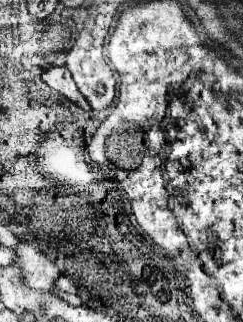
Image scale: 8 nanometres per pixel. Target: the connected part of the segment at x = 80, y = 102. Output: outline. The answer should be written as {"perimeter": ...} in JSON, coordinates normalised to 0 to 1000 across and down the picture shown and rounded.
{"perimeter":[[[239,202],[198,208],[189,220],[173,220],[173,245],[181,245],[214,276],[230,276],[230,283],[255,289],[263,301],[280,301],[296,320],[313,320],[321,332],[370,339],[362,314],[329,295],[329,283],[321,283],[321,270],[313,270],[313,258],[305,258],[305,245],[296,245],[296,227],[288,227],[263,202],[255,202],[255,208],[239,208]]]}

